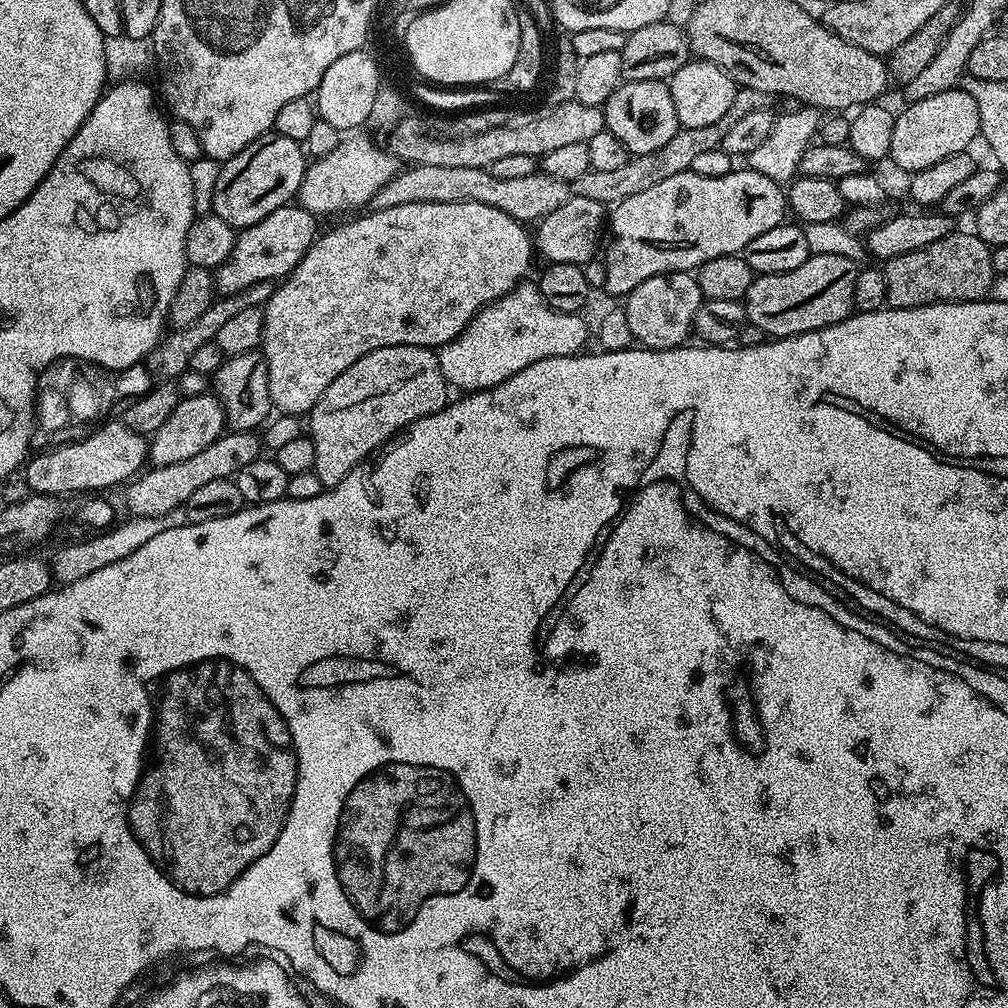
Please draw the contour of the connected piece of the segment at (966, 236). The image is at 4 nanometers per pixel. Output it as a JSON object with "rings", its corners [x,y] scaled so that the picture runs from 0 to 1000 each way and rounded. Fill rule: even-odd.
{"rings":[[[946,228],[940,234],[931,236],[931,240],[923,240],[923,244],[915,244],[911,248],[903,248],[903,252],[888,254],[876,263],[879,276],[880,305],[914,306],[920,302],[943,302],[953,298],[974,298],[981,293],[986,269],[983,262],[984,246],[967,229],[952,230]]]}

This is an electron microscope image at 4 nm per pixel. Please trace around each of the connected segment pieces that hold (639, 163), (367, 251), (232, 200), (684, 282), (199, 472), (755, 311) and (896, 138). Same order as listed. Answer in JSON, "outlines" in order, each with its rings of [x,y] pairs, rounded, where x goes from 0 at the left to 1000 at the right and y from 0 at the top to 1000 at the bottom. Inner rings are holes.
{"outlines":[[[[731,86],[730,96],[724,109],[720,109],[720,113],[716,113],[716,117],[712,117],[712,121],[707,121],[704,125],[675,126],[669,133],[669,137],[665,137],[665,141],[661,141],[661,145],[657,145],[657,149],[649,149],[649,153],[627,155],[621,161],[621,165],[617,165],[613,169],[593,169],[592,171],[585,169],[581,173],[577,173],[575,179],[570,180],[570,189],[581,192],[600,204],[610,204],[614,198],[620,198],[629,192],[637,192],[637,188],[642,188],[644,185],[650,185],[652,181],[666,177],[669,173],[684,170],[688,156],[697,153],[699,149],[715,146],[720,133],[724,133],[724,129],[739,113],[745,113],[753,107],[761,107],[763,103],[764,96],[758,91]]],[[[442,200],[441,202],[404,202],[403,204],[387,204],[386,206],[374,206],[372,208],[362,209],[354,218],[345,218],[342,222],[337,222],[334,226],[329,226],[326,230],[318,229],[314,233],[313,237],[310,239],[309,244],[304,248],[304,252],[296,260],[296,264],[292,264],[292,268],[288,273],[283,274],[281,278],[277,279],[270,287],[270,295],[266,297],[266,301],[261,303],[262,307],[262,335],[260,338],[260,348],[262,350],[262,358],[266,364],[266,370],[268,371],[268,395],[270,396],[270,404],[276,410],[287,409],[290,413],[301,414],[303,411],[309,410],[311,403],[315,399],[315,395],[319,395],[319,391],[323,387],[323,383],[327,383],[327,379],[331,379],[331,375],[335,375],[335,371],[339,371],[339,367],[347,367],[347,363],[351,363],[351,359],[355,359],[355,355],[359,355],[363,351],[367,351],[371,347],[376,345],[382,345],[383,343],[395,343],[396,341],[410,341],[411,343],[419,343],[420,345],[427,345],[430,347],[436,347],[440,341],[445,341],[450,335],[454,335],[454,331],[460,329],[460,324],[463,323],[472,313],[480,307],[483,302],[488,302],[491,298],[496,298],[504,291],[511,288],[512,283],[517,281],[521,277],[520,274],[524,270],[524,265],[528,262],[528,250],[530,252],[530,238],[526,233],[524,235],[525,228],[515,218],[507,215],[506,212],[500,211],[496,207],[492,207],[490,204],[482,204],[478,200]]],[[[274,130],[257,135],[244,149],[218,163],[212,185],[209,209],[230,226],[241,228],[260,220],[272,208],[289,203],[295,197],[304,166],[299,140],[280,137]]],[[[662,270],[649,276],[641,276],[623,291],[617,307],[625,321],[627,336],[640,345],[674,345],[682,333],[688,332],[689,313],[699,299],[687,270]]],[[[223,428],[200,450],[192,450],[192,454],[185,454],[185,458],[173,458],[173,462],[151,462],[140,467],[137,474],[122,481],[123,500],[132,512],[171,512],[175,507],[182,505],[188,490],[194,489],[207,478],[216,478],[233,473],[240,462],[248,462],[248,458],[259,455],[258,437],[253,428],[235,429]]],[[[835,252],[803,253],[796,264],[783,270],[759,270],[751,273],[746,279],[744,288],[740,288],[736,299],[741,320],[752,323],[759,334],[773,335],[776,333],[791,333],[797,329],[807,329],[819,323],[827,323],[835,319],[847,310],[847,280],[851,280],[853,266],[850,259],[835,256]]],[[[952,85],[901,103],[888,116],[881,155],[898,173],[919,169],[919,165],[927,165],[942,153],[961,150],[972,135],[970,104]]]]}

